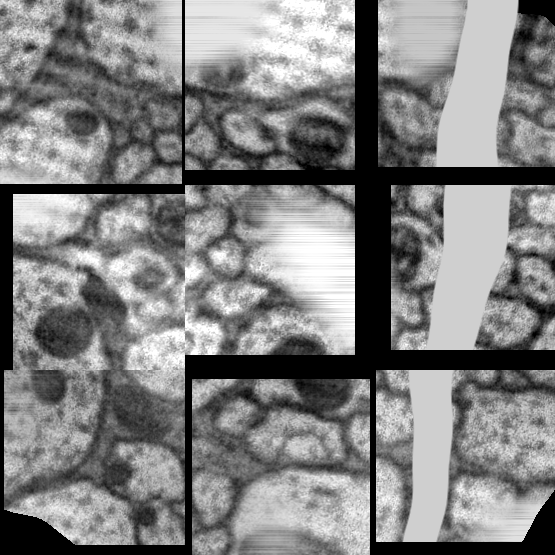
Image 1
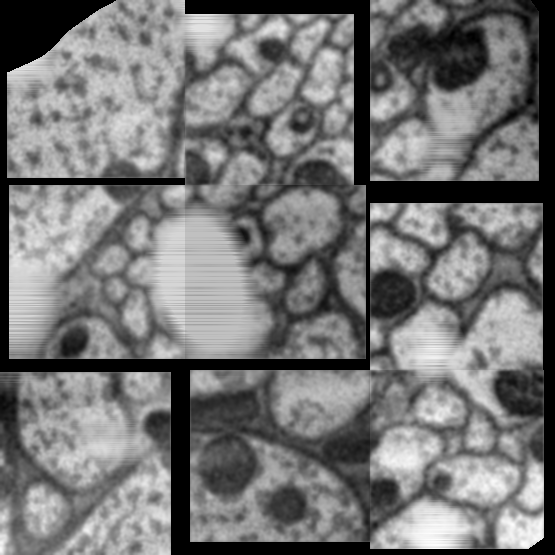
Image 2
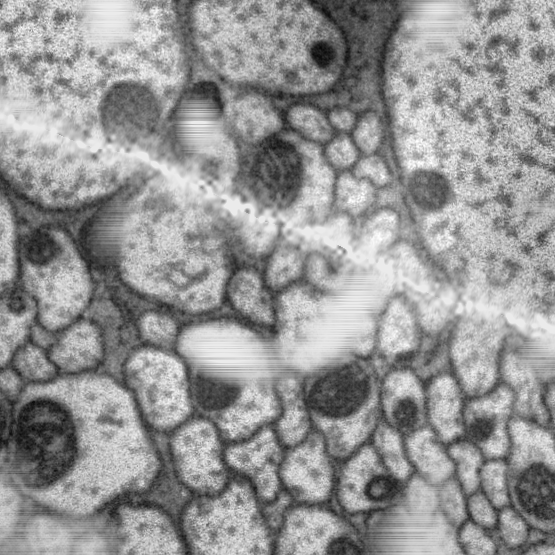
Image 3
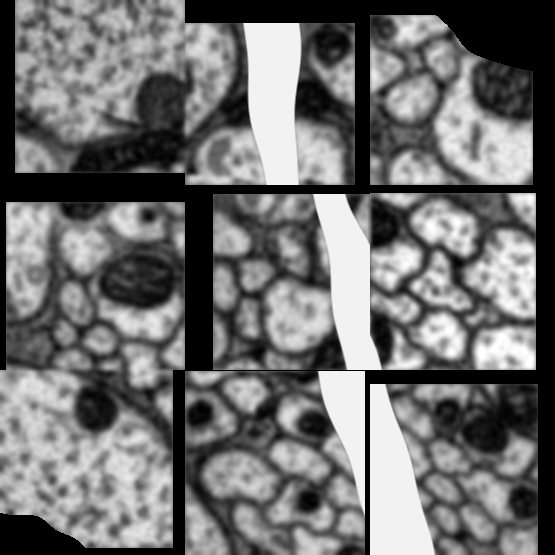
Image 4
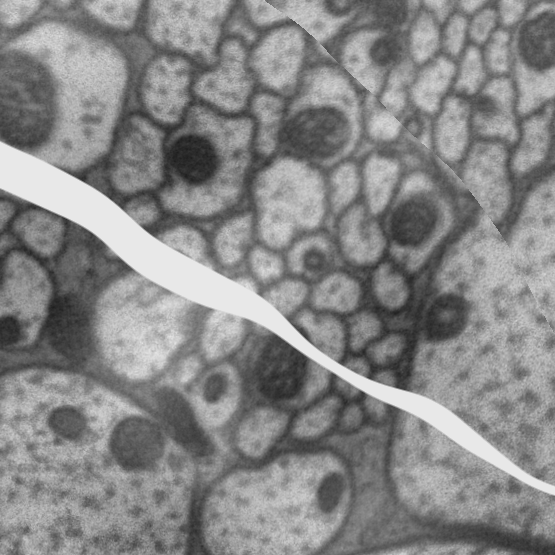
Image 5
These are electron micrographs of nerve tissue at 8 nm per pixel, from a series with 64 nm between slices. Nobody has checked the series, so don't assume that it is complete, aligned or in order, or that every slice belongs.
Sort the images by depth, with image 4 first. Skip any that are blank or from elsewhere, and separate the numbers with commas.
4, 3, 2, 5, 1

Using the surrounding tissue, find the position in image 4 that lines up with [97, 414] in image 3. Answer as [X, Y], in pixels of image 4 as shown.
[470, 134]

